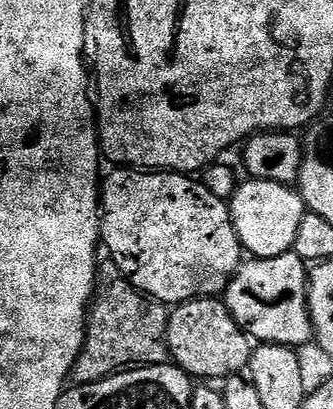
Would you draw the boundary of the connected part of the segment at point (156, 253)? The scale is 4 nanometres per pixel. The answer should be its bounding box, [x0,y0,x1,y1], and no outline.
[99,166,243,306]

